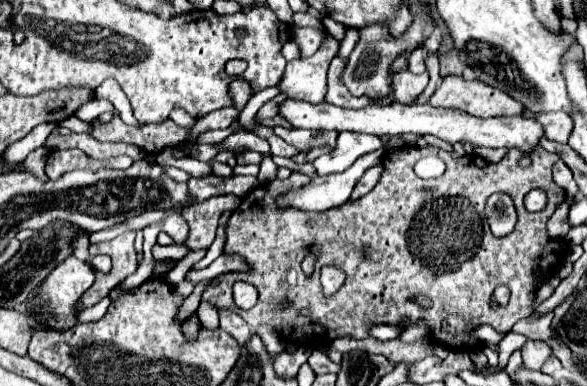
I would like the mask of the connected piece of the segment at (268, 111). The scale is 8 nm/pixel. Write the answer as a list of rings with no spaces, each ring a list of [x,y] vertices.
[[[279,94],[273,100],[269,100],[267,104],[263,104],[261,110],[257,112],[257,118],[273,118],[273,116],[277,116],[277,104],[281,104],[281,100],[287,100],[287,98],[283,94]]]

